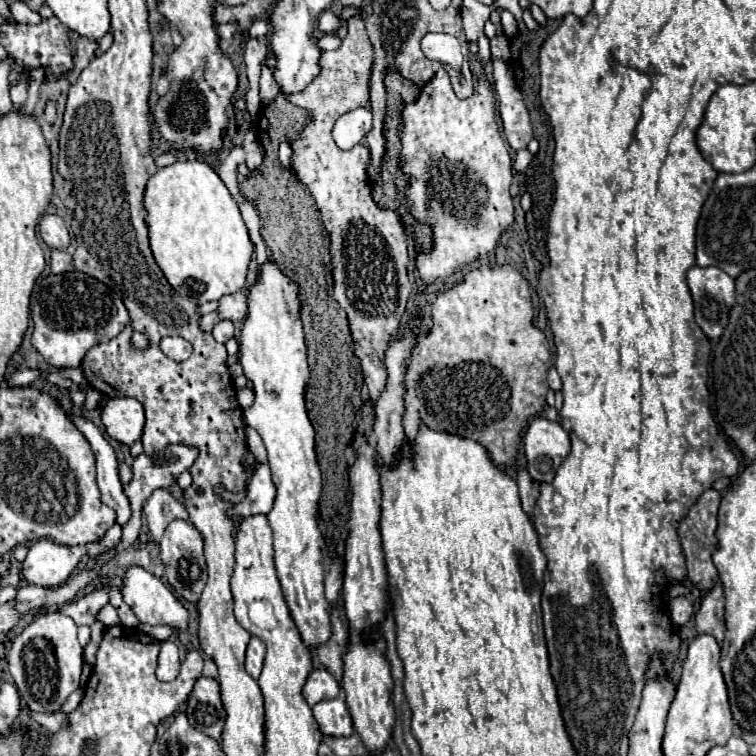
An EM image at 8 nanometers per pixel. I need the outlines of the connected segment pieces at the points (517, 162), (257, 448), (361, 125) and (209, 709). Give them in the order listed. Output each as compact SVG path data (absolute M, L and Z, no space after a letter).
M526 149L518 151L513 161L513 169L518 173L525 173L533 157L533 154L526 153Z
M252 427L246 429L246 435L248 435L248 449L254 453L256 461L258 461L258 463L268 463L266 447L264 446L264 443L262 443L260 435L258 435Z
M370 103L360 105L348 113L344 113L332 131L332 137L340 149L350 149L364 139L364 135L372 127L372 107Z
M202 675L196 681L192 689L192 699L188 697L186 715L194 729L210 735L212 739L222 737L224 705L220 699L220 685L216 679Z

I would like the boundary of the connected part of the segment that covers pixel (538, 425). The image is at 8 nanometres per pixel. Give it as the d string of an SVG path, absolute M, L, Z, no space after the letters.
M534 417L524 435L524 449L526 449L526 469L530 477L538 483L550 483L560 463L568 457L570 439L558 421L548 421L546 417Z

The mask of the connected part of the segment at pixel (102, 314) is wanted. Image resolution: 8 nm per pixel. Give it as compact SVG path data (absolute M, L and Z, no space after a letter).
M80 271L38 279L30 299L30 313L34 319L32 347L54 369L78 367L88 349L98 345L102 339L106 341L116 337L130 323L122 299L104 283Z

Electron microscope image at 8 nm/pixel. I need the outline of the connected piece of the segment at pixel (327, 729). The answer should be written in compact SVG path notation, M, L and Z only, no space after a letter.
M328 699L320 701L312 707L314 719L318 723L318 729L324 737L350 737L354 733L352 717L346 709L346 703L342 699Z

